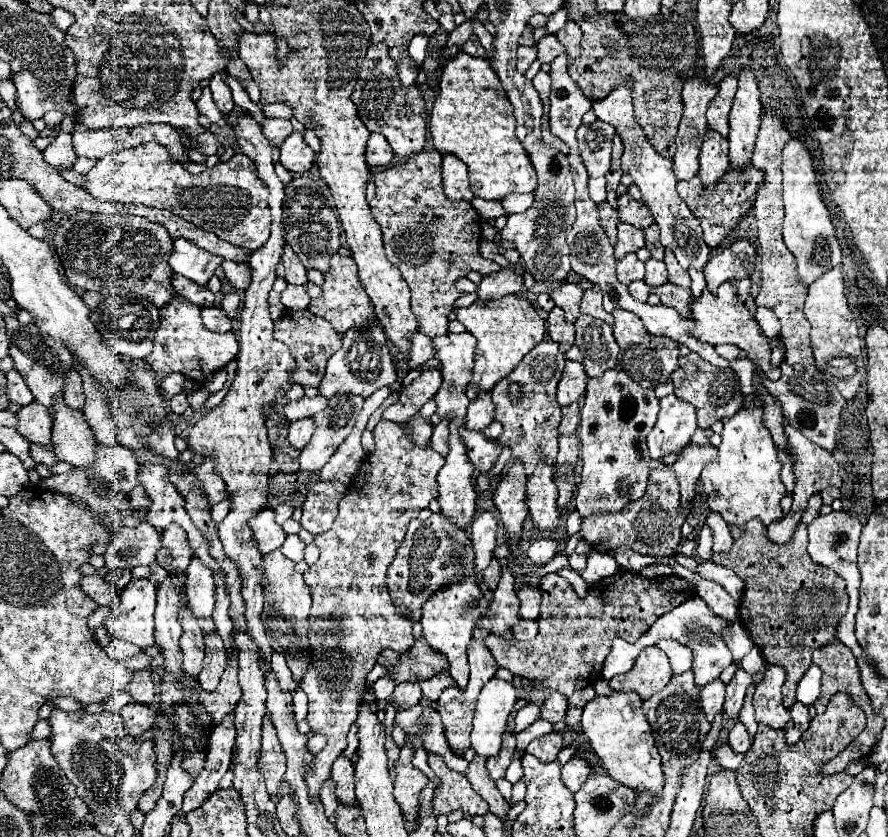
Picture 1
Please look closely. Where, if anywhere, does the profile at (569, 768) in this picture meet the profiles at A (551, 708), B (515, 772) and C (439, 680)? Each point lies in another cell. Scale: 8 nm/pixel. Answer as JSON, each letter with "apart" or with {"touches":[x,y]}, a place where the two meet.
{"A":"apart","B":"apart","C":"apart"}

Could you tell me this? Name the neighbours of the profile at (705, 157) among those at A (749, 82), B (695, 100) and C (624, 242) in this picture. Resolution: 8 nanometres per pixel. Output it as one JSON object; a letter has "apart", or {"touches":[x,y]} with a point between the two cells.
{"A":{"touches":[728,150]},"B":{"touches":[699,152]},"C":"apart"}

